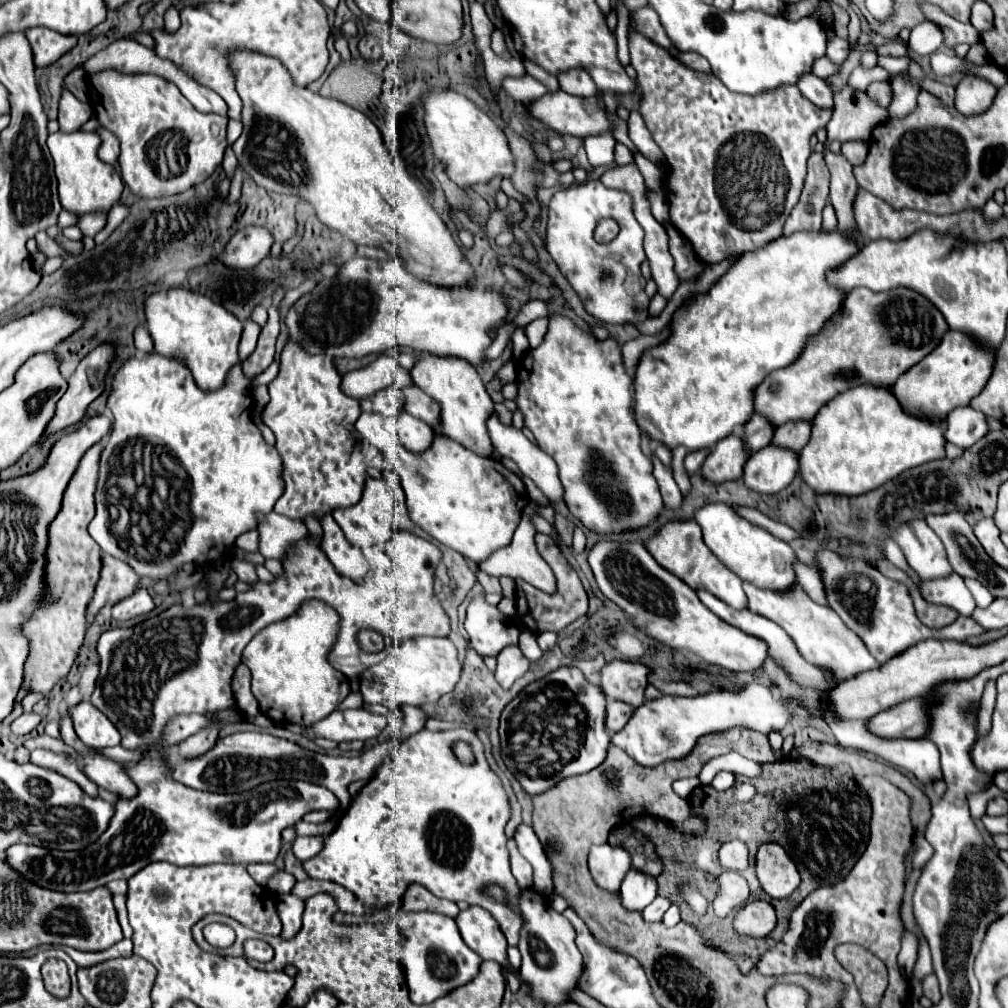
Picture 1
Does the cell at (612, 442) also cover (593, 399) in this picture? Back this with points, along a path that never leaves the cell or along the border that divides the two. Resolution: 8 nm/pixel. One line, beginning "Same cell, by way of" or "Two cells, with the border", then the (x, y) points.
Same cell, by way of (601, 446)

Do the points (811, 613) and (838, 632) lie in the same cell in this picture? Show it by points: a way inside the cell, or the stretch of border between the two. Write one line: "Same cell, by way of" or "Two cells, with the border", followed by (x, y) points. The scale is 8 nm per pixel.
Same cell, by way of (825, 619)

